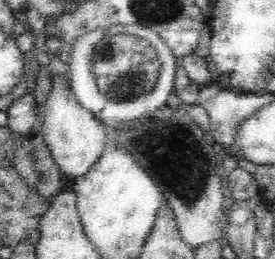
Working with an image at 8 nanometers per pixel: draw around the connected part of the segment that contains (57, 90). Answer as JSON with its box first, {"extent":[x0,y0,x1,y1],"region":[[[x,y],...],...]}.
{"extent":[40,74,108,177],"region":[[[67,74],[54,79],[52,92],[41,113],[40,127],[46,145],[63,174],[79,177],[84,176],[107,149],[108,129],[92,112],[82,108],[69,84]]]}

